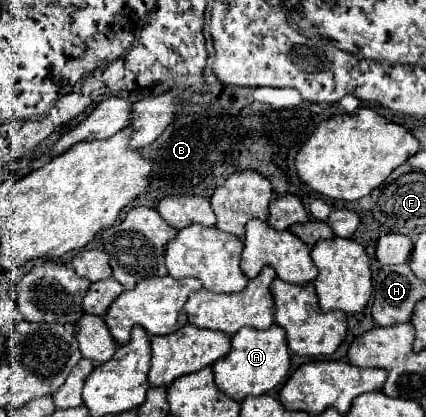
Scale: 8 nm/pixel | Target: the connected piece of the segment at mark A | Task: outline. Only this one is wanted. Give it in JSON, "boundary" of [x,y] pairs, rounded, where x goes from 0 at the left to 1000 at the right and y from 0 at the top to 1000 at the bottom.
{"boundary":[[[638,779],[629,794],[559,794],[545,808],[545,837],[535,851],[516,856],[502,875],[502,914],[526,947],[535,947],[549,962],[568,962],[587,947],[620,947],[638,938],[681,885],[681,842],[667,832],[667,794],[657,784]]]}

